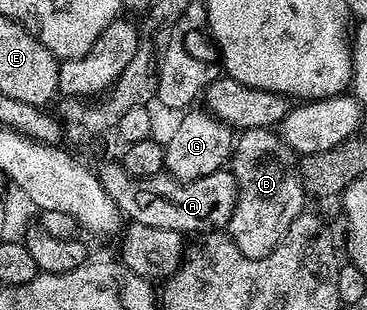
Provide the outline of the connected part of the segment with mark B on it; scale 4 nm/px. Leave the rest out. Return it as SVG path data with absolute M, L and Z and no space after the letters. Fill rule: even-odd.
M245 129L234 142L229 169L235 174L239 194L226 232L237 243L241 255L261 259L279 246L285 231L289 231L289 223L304 212L303 177L299 174L297 155L279 138L278 132Z

